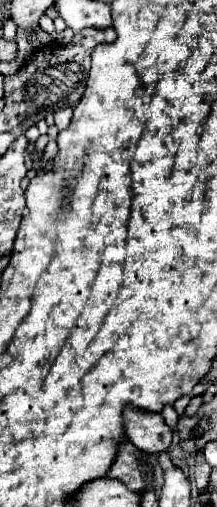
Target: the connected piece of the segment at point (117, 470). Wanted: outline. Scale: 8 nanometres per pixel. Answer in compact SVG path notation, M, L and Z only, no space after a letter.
M122 441L118 445L114 463L110 465L106 477L122 481L132 491L142 491L144 479L142 479L140 467L138 467L138 457L140 457L140 451L130 441Z

